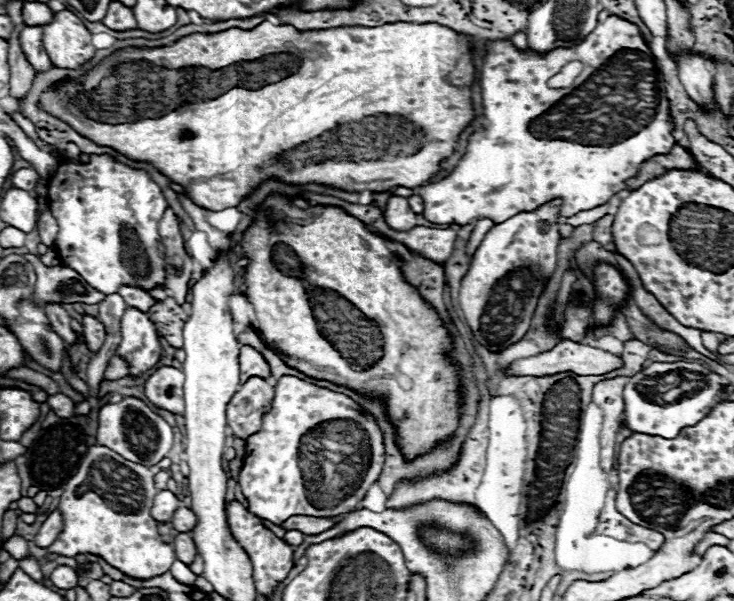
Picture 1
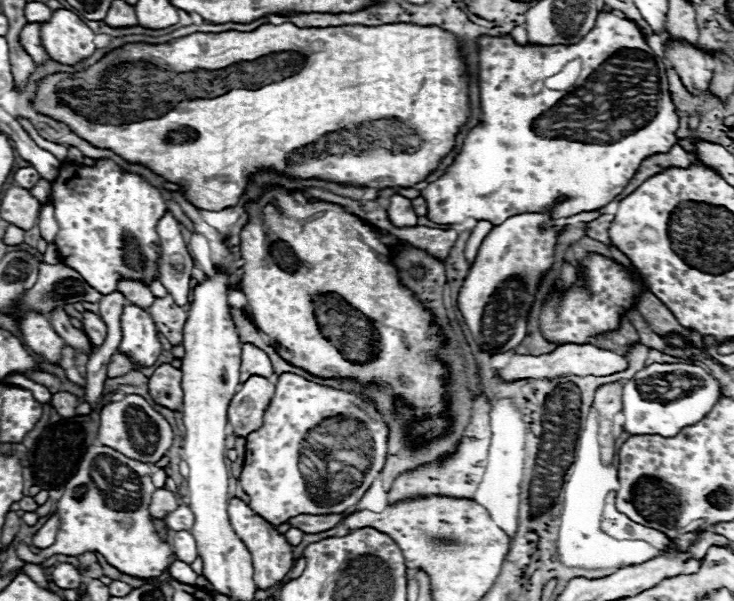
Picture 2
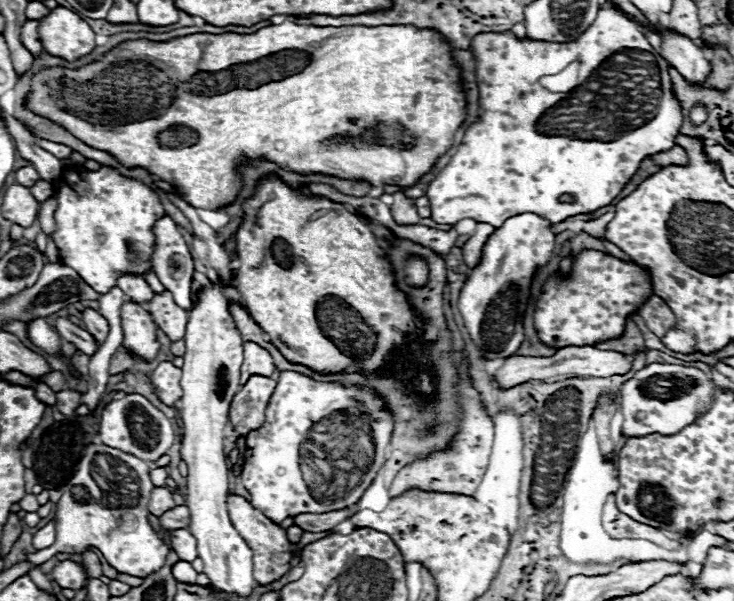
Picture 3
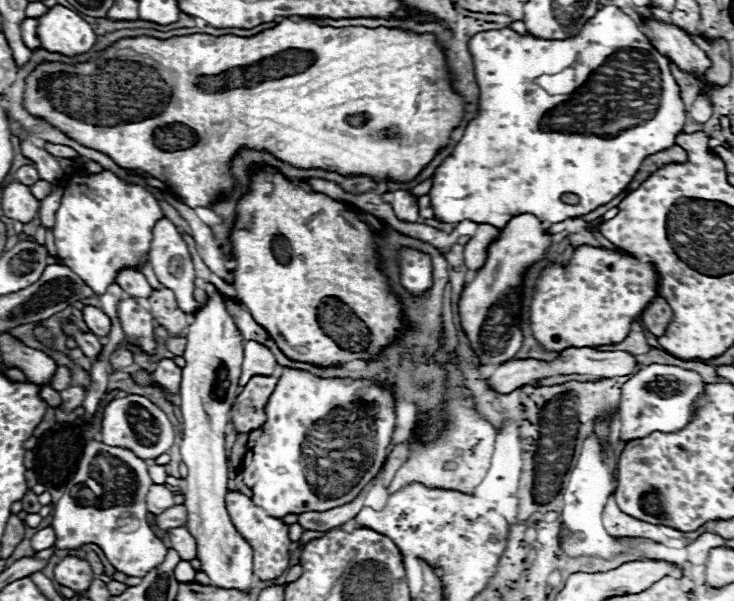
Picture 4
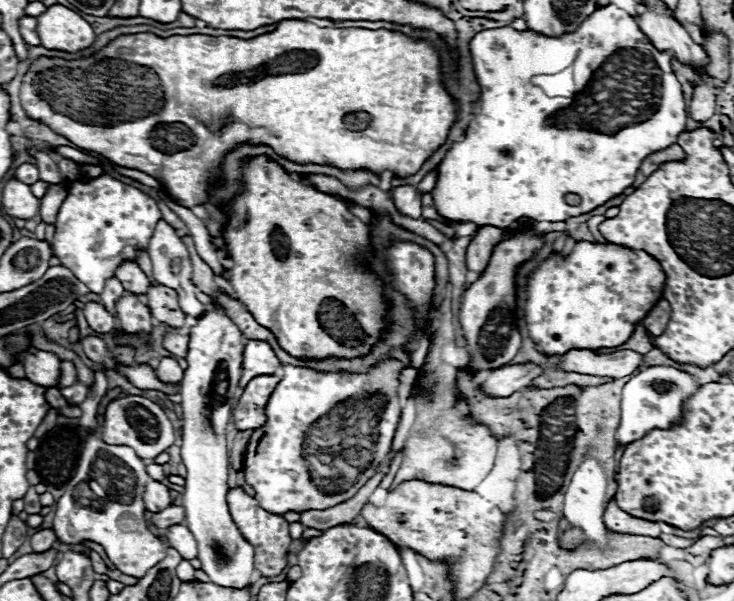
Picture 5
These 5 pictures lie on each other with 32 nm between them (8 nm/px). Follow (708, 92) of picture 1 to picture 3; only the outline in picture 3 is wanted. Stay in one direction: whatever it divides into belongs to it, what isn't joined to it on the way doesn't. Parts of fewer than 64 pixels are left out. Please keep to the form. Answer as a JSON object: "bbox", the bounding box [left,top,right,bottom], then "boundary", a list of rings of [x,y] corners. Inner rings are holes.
{"bbox":[662,30,710,86],"boundary":[[[662,30],[662,58],[672,64],[686,82],[704,86],[706,78],[710,76],[710,62],[704,58],[704,52],[688,38],[674,34],[670,30]]]}

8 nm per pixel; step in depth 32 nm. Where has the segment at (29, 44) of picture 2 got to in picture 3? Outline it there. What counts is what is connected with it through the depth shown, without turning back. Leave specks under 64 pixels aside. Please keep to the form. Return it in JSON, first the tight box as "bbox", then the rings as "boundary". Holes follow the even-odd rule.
{"bbox":[20,20,44,58],"boundary":[[[26,20],[26,24],[22,26],[22,34],[20,40],[24,44],[24,48],[36,58],[40,54],[44,54],[44,48],[40,44],[40,36],[38,36],[38,20]]]}

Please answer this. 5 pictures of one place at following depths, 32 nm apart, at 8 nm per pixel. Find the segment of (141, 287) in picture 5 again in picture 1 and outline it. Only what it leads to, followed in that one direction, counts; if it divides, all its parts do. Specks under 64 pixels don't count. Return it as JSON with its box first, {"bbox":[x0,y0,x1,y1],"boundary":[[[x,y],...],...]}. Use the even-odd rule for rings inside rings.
{"bbox":[118,286,154,314],"boundary":[[[122,286],[118,294],[122,296],[122,300],[126,300],[126,306],[128,306],[128,308],[138,308],[140,312],[146,312],[146,314],[148,314],[148,310],[154,306],[154,298],[152,298],[148,292]]]}

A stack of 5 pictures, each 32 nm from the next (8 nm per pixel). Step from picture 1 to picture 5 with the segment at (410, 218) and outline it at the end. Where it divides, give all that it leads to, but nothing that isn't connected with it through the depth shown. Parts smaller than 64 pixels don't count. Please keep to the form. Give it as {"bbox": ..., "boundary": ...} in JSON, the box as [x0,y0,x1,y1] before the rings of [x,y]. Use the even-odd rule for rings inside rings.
{"bbox":[392,186,422,218],"boundary":[[[398,186],[396,190],[392,190],[392,200],[396,210],[410,218],[420,218],[420,212],[422,212],[420,198],[422,194],[418,194],[414,186]]]}

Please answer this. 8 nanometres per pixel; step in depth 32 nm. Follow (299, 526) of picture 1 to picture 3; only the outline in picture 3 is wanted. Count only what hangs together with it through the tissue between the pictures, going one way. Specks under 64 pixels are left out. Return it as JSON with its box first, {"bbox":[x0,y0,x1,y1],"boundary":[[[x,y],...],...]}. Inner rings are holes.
{"bbox":[294,504,358,532],"boundary":[[[354,504],[352,508],[346,508],[346,510],[338,510],[338,512],[298,514],[294,518],[294,524],[300,526],[304,532],[326,532],[326,530],[332,530],[334,526],[338,526],[340,522],[344,522],[346,518],[350,518],[356,510],[358,510],[358,504]]]}

